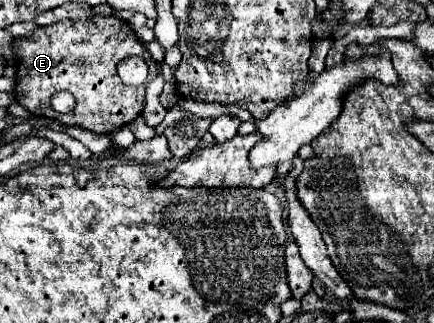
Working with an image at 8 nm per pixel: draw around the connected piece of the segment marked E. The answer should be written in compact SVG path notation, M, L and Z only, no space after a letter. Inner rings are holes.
M92 17L86 21L60 21L50 27L40 27L30 39L18 39L20 61L16 65L16 99L32 115L54 119L62 125L78 125L94 133L114 133L132 123L144 109L146 83L132 87L122 83L116 73L120 59L138 55L150 65L150 75L158 75L148 49L136 39L130 25L118 17ZM56 91L70 91L76 99L76 109L68 115L56 113L50 97Z

